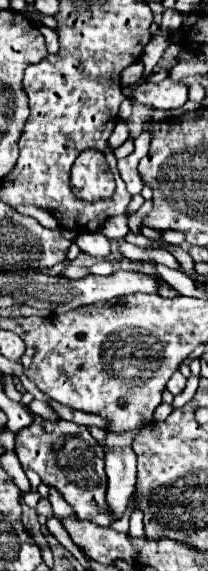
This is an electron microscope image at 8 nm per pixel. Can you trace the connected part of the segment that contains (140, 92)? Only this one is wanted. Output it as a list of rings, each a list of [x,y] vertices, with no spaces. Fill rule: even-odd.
[[[170,78],[158,84],[128,84],[123,93],[127,98],[134,98],[136,102],[150,106],[152,110],[176,110],[188,100],[188,86],[184,86],[182,82],[172,82]]]

